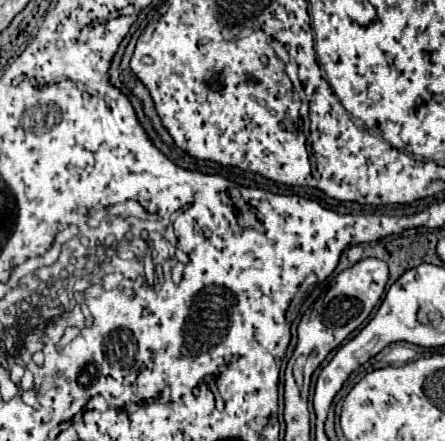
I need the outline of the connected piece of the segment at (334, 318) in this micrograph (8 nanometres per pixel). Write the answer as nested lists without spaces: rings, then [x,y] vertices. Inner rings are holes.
[[[377,258],[359,260],[351,268],[343,270],[341,274],[335,276],[335,284],[327,290],[323,304],[321,304],[321,300],[317,300],[313,306],[313,314],[307,316],[305,320],[301,320],[299,330],[297,330],[299,340],[297,340],[297,348],[293,352],[293,360],[297,356],[307,358],[307,364],[305,364],[307,380],[303,386],[309,386],[311,374],[327,358],[327,354],[331,350],[335,350],[353,330],[357,330],[367,320],[371,310],[377,306],[387,280],[389,280],[389,268],[383,260],[377,260]]]

